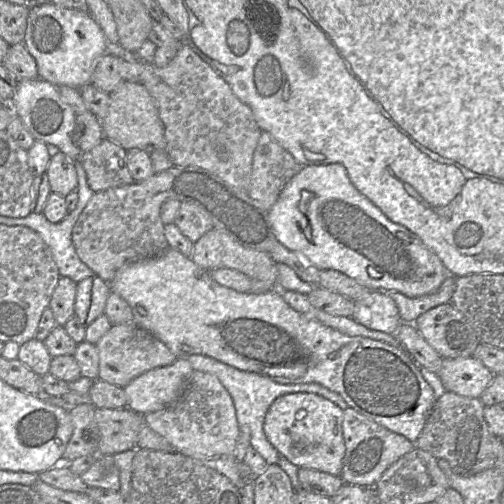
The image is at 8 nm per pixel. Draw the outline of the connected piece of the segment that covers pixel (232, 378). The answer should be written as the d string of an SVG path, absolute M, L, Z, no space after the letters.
M194 354L186 357L186 359L195 371L207 372L219 379L232 398L240 430L249 433L250 446L264 458L268 465L277 464L280 458L279 452L267 440L263 428L266 412L278 397L289 393L314 393L333 402L342 410L346 410L349 407L338 393L318 383L285 385L253 372L239 370L208 356Z

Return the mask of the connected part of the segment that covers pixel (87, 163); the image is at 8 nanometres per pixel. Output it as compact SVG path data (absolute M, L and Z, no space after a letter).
M104 138L91 150L82 152L79 161L76 162L80 162L83 166L88 185L95 193L135 182L127 167L127 151L108 138Z

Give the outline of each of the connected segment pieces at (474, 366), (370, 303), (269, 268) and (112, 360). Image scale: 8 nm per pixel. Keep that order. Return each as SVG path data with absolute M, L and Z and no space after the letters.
M473 356L443 358L437 375L446 391L469 398L480 398L494 377L494 374Z
M370 291L354 300L352 318L368 329L394 334L402 324L399 310L390 295Z
M215 227L194 243L191 259L207 271L234 269L254 280L277 287L276 262L269 255L243 247Z
M135 323L113 325L96 343L99 354L98 379L124 387L139 375L172 364L177 357L153 334Z

